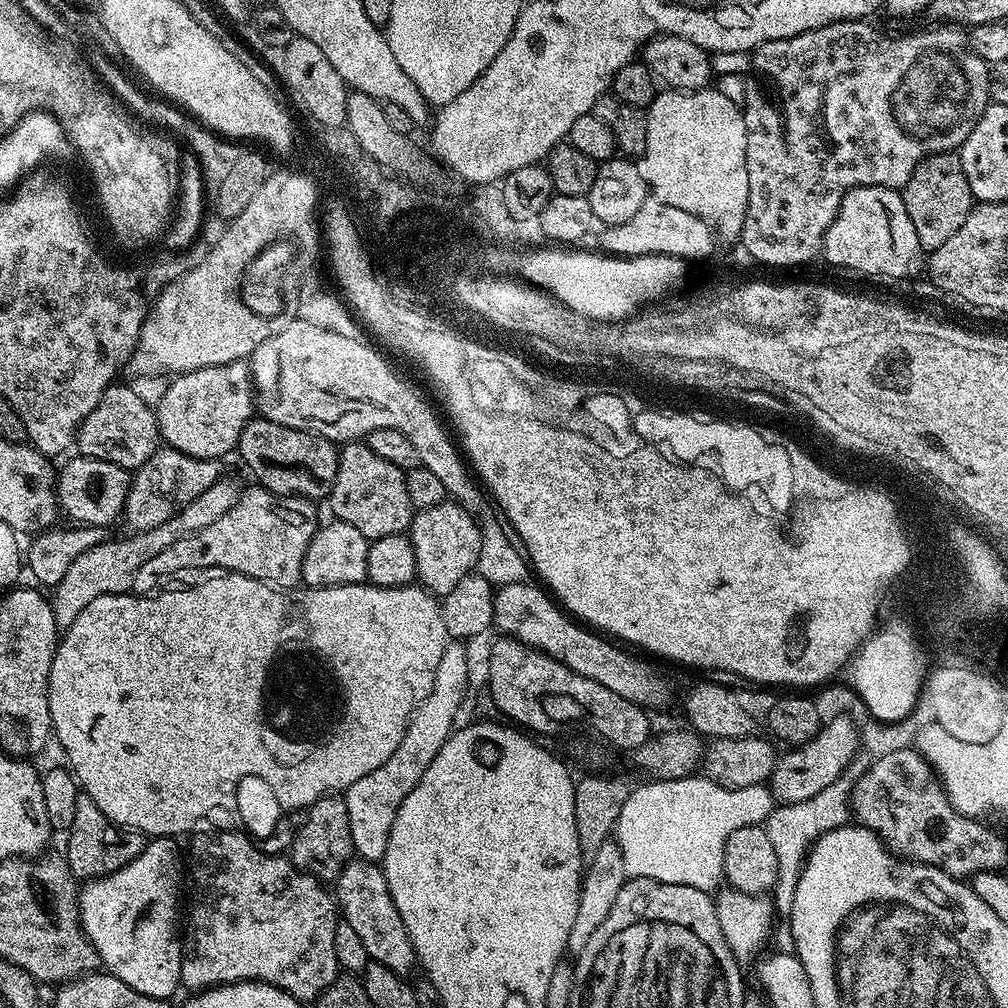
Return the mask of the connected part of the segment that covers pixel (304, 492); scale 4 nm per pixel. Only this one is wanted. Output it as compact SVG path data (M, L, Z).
M253 418L244 427L239 452L245 466L256 475L255 483L279 496L303 496L313 502L323 501L331 494L338 474L340 453L331 440L263 418Z

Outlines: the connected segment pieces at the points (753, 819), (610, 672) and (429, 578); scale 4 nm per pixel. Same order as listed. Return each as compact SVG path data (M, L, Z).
M693 774L682 780L647 783L641 788L633 787L632 793L622 806L622 814L618 814L614 829L616 845L622 850L625 877L654 878L667 884L694 886L707 893L717 887L716 883L721 883L724 875L726 838L742 826L763 825L774 807L772 789L764 784L745 788L723 788L704 774Z
M527 582L495 589L492 597L492 623L497 629L500 627L504 631L501 633L505 637L519 640L527 648L553 656L570 670L597 680L602 686L606 686L606 690L622 694L622 698L645 710L667 706L668 684L646 661L627 656L622 649L615 648L620 646L581 626L543 587L535 588L533 584Z
M455 502L419 509L410 525L410 539L416 559L416 580L437 598L443 598L477 567L480 525Z

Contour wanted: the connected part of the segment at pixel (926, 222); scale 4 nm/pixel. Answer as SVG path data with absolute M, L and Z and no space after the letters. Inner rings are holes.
M955 151L939 152L925 158L904 183L902 195L906 214L910 214L910 222L914 222L918 242L924 250L942 246L942 242L966 222L974 207L970 182L966 182L962 162Z

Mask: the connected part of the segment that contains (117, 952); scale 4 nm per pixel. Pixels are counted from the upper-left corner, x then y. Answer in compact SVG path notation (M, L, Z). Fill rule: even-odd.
M157 836L149 839L144 846L144 853L138 858L134 858L126 866L122 866L110 876L99 876L97 880L87 881L79 889L78 899L80 901L80 924L84 928L84 933L88 935L89 942L94 946L96 953L100 955L100 963L111 975L126 982L138 994L146 994L150 998L162 998L163 1000L175 997L176 988L181 987L180 983L180 953L182 951L182 936L178 931L178 920L176 924L176 915L181 915L182 904L180 908L180 868L182 872L182 848L180 848L175 839L171 836Z

